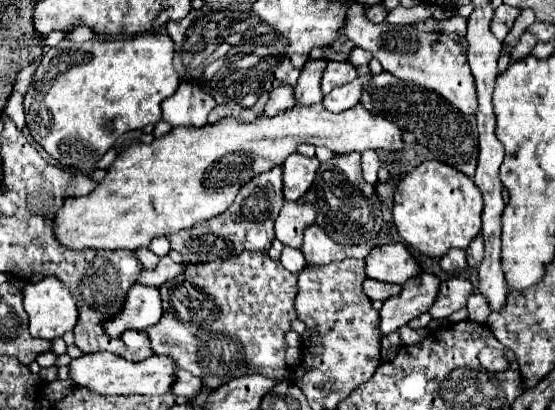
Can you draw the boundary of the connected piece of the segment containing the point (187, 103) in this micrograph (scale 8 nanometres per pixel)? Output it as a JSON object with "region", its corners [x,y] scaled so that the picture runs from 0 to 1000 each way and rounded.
{"region":[[[330,200],[315,234],[294,244],[294,293],[308,307],[369,307],[387,244],[355,210]]]}

